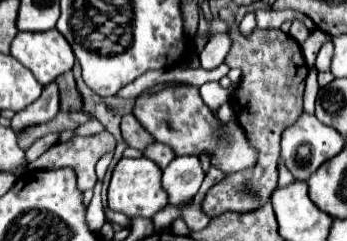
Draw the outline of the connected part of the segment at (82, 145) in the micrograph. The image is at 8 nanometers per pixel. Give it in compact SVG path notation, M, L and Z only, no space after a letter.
M101 131L91 137L73 137L67 143L57 143L49 147L49 151L43 153L33 163L33 169L71 167L77 173L79 191L87 191L93 189L97 183L95 175L97 161L113 149L115 149L115 137L107 131Z

